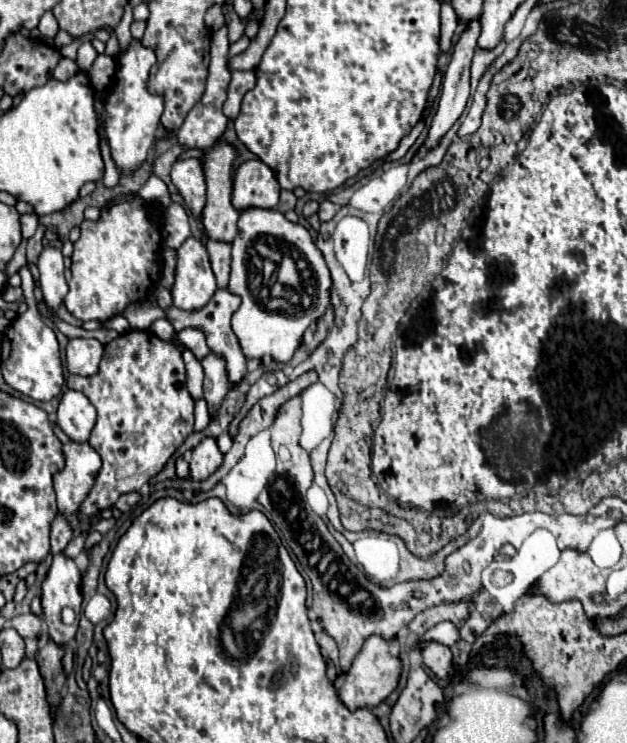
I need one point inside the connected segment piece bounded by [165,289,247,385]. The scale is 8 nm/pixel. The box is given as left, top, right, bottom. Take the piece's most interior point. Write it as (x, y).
(215, 318)

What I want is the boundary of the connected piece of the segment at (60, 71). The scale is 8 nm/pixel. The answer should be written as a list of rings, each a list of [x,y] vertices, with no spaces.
[[[61,59],[59,65],[55,67],[53,77],[59,79],[59,81],[67,81],[67,79],[73,77],[77,71],[79,71],[79,67],[77,67],[77,63],[75,63],[73,59]]]

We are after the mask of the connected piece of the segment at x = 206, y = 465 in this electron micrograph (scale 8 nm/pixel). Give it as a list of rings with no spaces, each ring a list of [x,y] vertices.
[[[213,437],[203,439],[195,449],[191,457],[191,479],[205,481],[209,475],[213,475],[219,465],[223,463],[223,455],[215,443]]]

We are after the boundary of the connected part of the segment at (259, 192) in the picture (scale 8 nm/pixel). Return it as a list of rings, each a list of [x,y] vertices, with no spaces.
[[[259,159],[243,161],[233,175],[233,195],[231,203],[237,211],[245,209],[273,209],[279,203],[277,179],[273,169],[269,169]]]

